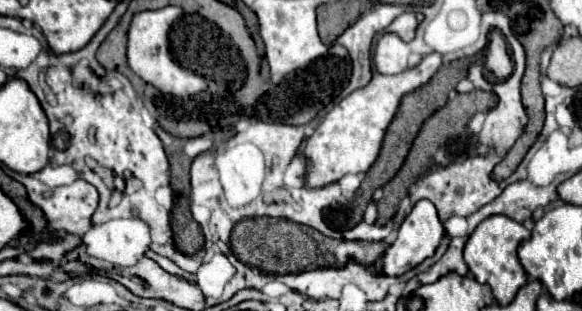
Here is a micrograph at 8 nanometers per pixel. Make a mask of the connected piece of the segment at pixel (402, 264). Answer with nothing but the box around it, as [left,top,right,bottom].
[380,201,444,277]

